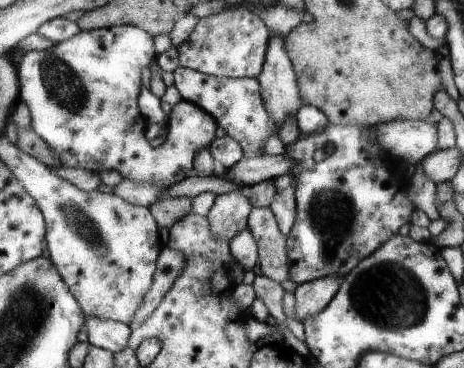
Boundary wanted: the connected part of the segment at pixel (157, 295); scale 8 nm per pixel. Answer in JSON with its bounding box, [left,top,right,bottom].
[130,245,187,329]

